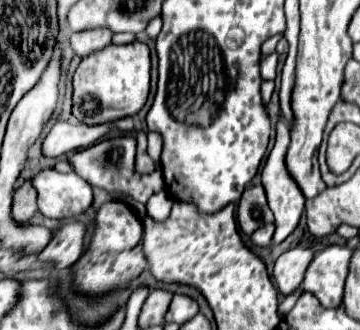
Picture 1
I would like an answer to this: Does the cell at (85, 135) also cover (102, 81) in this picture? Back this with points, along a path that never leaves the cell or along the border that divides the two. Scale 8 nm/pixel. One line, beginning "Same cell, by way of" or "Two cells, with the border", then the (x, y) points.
Two cells, with the border (75, 121), (78, 123), (88, 125), (101, 125), (114, 123), (114, 121), (119, 121), (126, 117), (135, 117)

